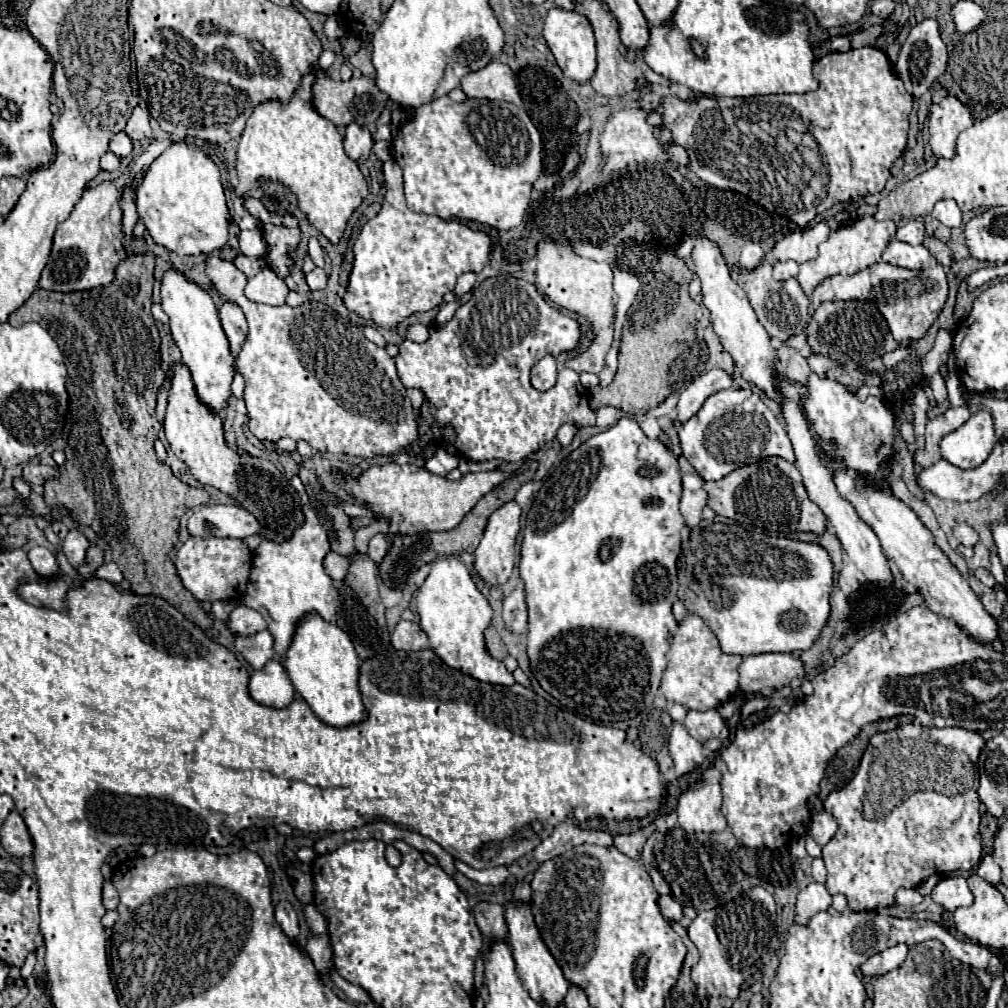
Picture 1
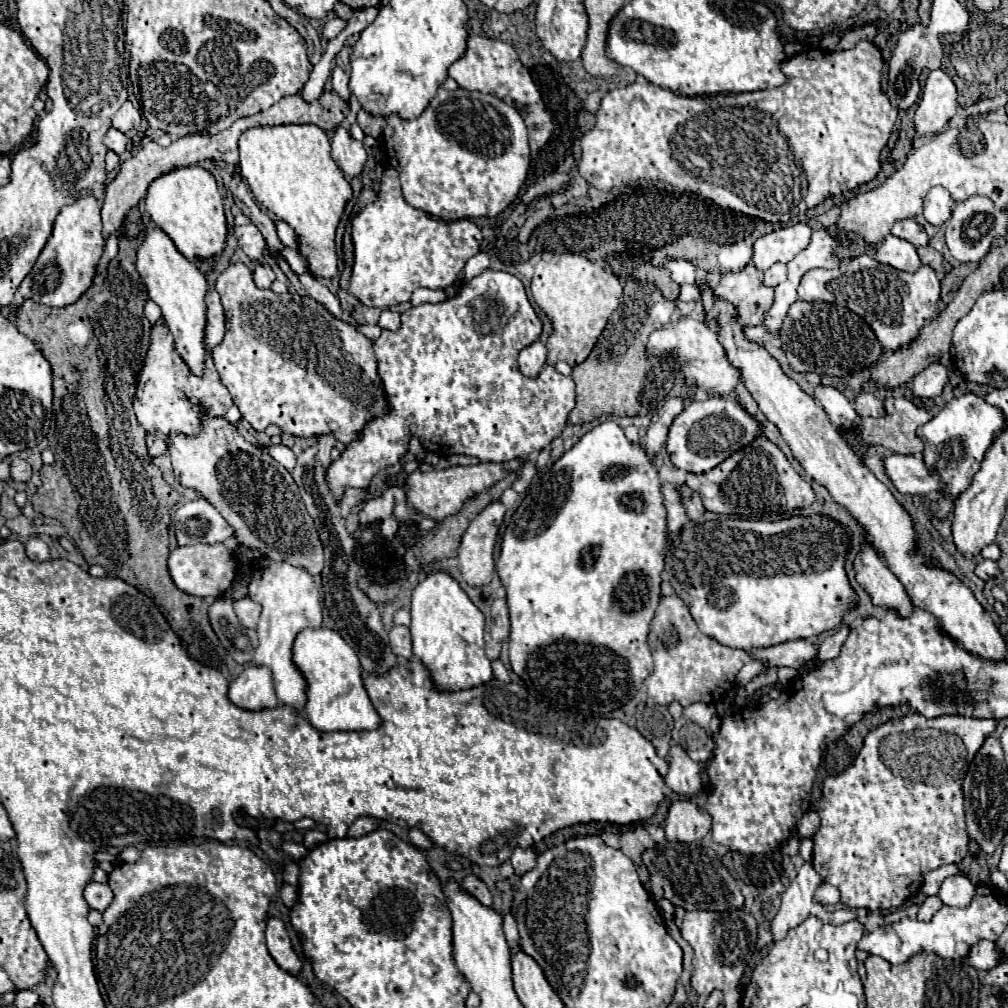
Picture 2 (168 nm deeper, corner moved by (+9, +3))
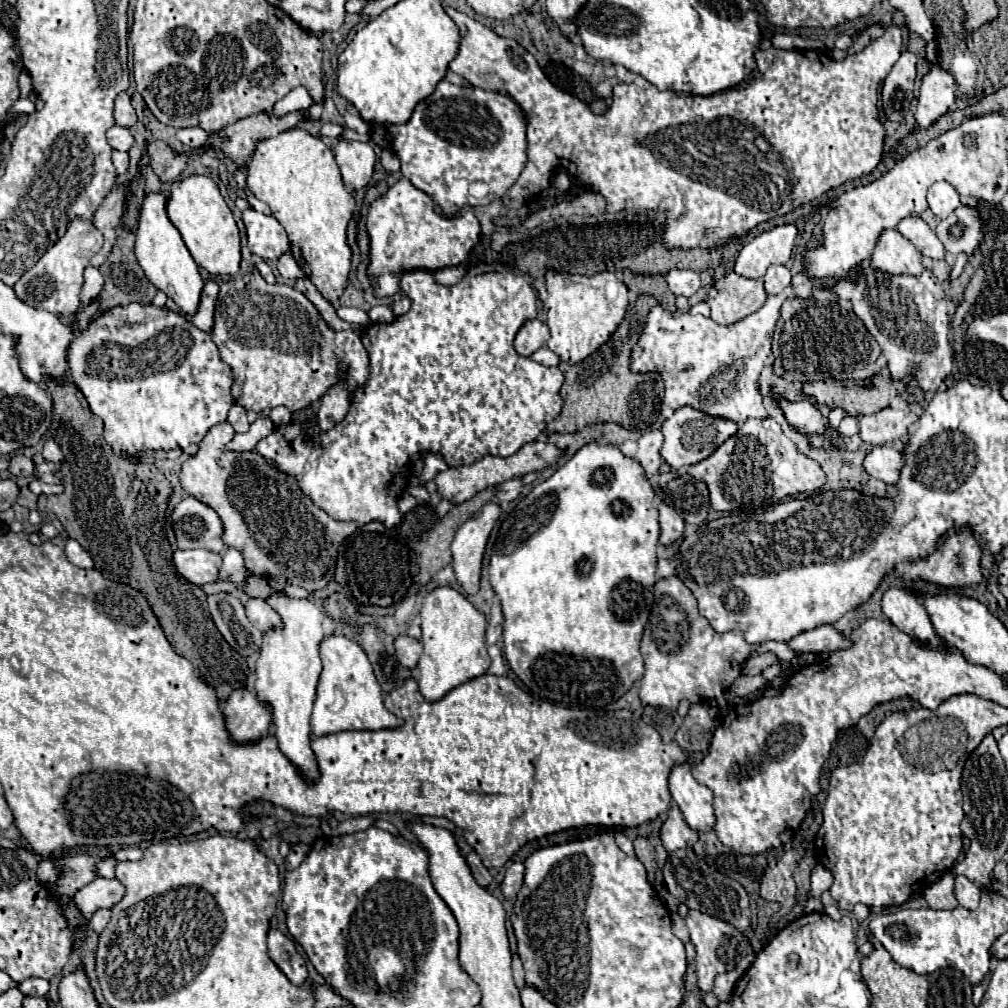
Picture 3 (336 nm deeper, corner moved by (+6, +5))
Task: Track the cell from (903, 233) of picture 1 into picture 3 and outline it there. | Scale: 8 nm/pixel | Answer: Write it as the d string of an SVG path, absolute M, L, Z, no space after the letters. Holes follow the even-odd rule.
M917 215L905 217L897 225L897 231L903 237L907 237L923 255L927 255L931 259L943 259L945 249L943 249L941 241L937 239L937 235L929 229L929 225L921 217L917 217Z

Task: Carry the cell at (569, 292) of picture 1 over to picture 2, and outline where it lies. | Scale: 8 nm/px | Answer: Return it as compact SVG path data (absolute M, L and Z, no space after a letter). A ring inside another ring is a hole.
M566 253L554 255L548 261L542 259L534 267L532 297L542 313L550 317L554 327L554 333L546 343L548 361L566 361L570 367L576 367L590 355L612 311L620 305L622 285L606 261L592 262L582 255Z

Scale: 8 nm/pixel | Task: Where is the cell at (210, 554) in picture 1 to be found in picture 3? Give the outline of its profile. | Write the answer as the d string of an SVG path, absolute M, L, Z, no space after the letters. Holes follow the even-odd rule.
M191 549L191 551L175 551L173 561L177 571L193 585L205 585L219 581L221 555L207 549Z

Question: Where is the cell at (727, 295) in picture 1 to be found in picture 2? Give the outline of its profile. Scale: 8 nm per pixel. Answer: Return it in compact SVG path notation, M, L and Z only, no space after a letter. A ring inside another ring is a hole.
M718 301L712 307L712 315L720 323L720 343L726 349L730 363L740 371L742 383L752 393L760 411L768 417L768 421L778 427L780 435L790 445L794 459L802 465L806 475L822 483L830 491L834 501L844 505L864 525L870 543L888 563L890 571L900 579L912 603L932 613L940 629L968 653L980 655L982 659L990 661L1002 661L1006 657L1006 641L994 625L990 613L986 613L986 609L976 601L974 593L960 579L956 579L956 575L940 567L932 567L926 563L924 557L912 553L916 545L912 517L894 499L890 489L880 483L868 467L864 467L862 459L852 451L852 447L848 447L840 431L830 423L826 411L816 405L814 399L804 393L796 381L784 375L778 361L764 347L744 337L742 325L736 321L736 311L730 303Z

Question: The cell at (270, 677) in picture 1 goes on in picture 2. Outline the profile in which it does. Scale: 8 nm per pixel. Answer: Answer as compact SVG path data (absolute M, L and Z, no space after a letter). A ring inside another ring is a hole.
M250 665L244 669L234 683L230 683L228 699L248 711L262 711L262 709L274 709L278 705L274 685L272 685L272 673L268 667L256 667Z

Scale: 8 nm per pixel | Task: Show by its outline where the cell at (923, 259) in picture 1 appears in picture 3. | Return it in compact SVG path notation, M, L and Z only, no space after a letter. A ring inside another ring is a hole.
M887 229L881 233L871 265L893 275L919 275L923 271L921 253L897 229Z

